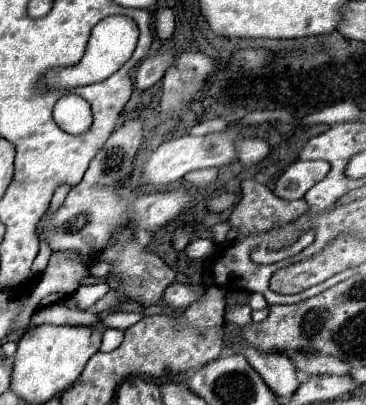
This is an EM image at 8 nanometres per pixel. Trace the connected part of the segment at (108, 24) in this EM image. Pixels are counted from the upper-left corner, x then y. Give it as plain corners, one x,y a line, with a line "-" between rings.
127,16
105,18
93,28
83,60
77,66
47,72
47,78
43,78
43,84
47,84
49,88
67,88
67,86
75,88
75,86
101,82
101,80
109,78
111,74
115,74
131,58
131,54
135,50
135,44
137,44
137,38
139,38
139,30
137,30
137,26
131,18
127,18

